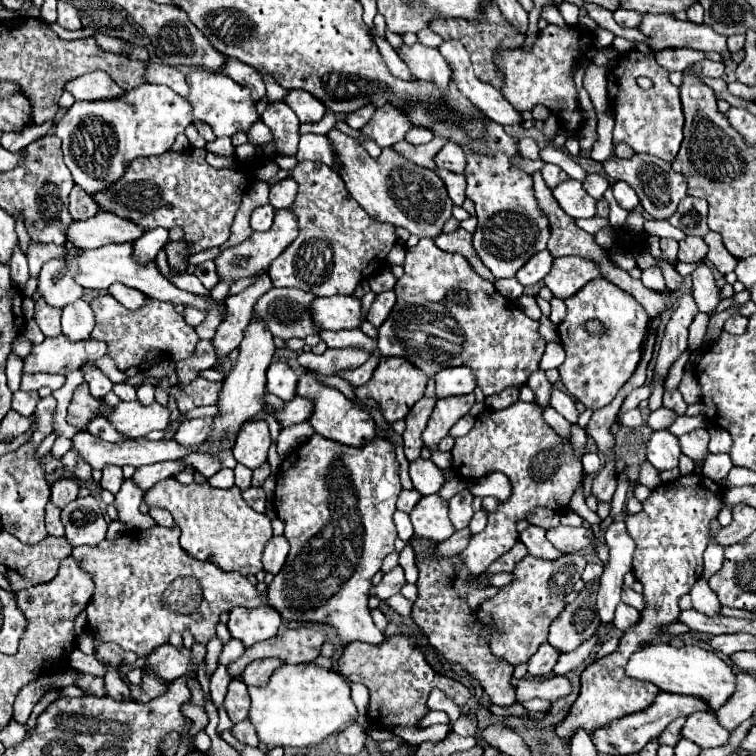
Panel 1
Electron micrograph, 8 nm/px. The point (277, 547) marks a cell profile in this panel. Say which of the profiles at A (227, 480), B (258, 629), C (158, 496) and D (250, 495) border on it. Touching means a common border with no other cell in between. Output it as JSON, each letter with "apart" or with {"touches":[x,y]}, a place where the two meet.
{"A":"apart","B":"apart","C":{"touches":[262,552]},"D":"apart"}

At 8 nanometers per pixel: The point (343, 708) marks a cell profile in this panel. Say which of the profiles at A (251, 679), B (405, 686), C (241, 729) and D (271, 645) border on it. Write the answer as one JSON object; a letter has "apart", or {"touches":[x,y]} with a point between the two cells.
{"A":{"touches":[269,678]},"B":{"touches":[343,676]},"C":{"touches":[254,730]},"D":{"touches":[298,663]}}

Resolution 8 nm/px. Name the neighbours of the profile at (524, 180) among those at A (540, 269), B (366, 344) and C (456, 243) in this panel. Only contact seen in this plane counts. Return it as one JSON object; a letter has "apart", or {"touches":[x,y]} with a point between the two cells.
{"A":{"touches":[528,259]},"B":"apart","C":{"touches":[481,260]}}

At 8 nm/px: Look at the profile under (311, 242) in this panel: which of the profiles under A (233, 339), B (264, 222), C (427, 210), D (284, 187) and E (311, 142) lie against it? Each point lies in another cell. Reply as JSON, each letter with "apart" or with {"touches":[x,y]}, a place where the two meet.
{"A":{"touches":[270,279]},"B":"apart","C":{"touches":[361,205]},"D":{"touches":[297,190]},"E":{"touches":[316,161]}}

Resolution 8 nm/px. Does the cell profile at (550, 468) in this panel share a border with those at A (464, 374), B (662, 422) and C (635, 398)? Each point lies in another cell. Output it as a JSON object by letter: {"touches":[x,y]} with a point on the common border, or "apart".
{"A":"apart","B":"apart","C":"apart"}

